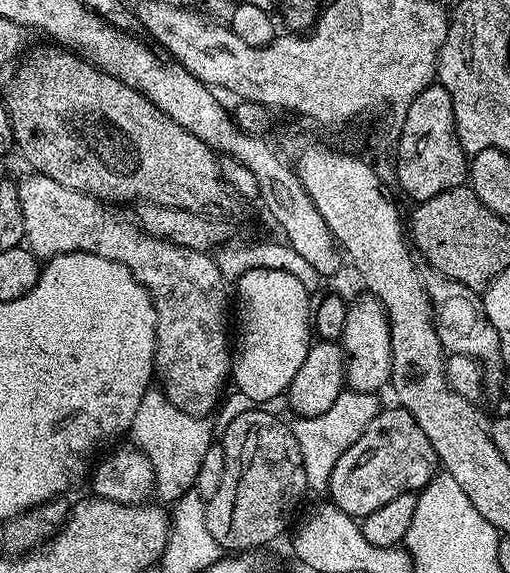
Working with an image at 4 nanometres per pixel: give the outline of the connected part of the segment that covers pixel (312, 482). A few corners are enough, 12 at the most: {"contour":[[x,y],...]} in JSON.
{"contour":[[347,388],[333,408],[294,423],[305,480],[333,468],[379,415],[378,393]]}

